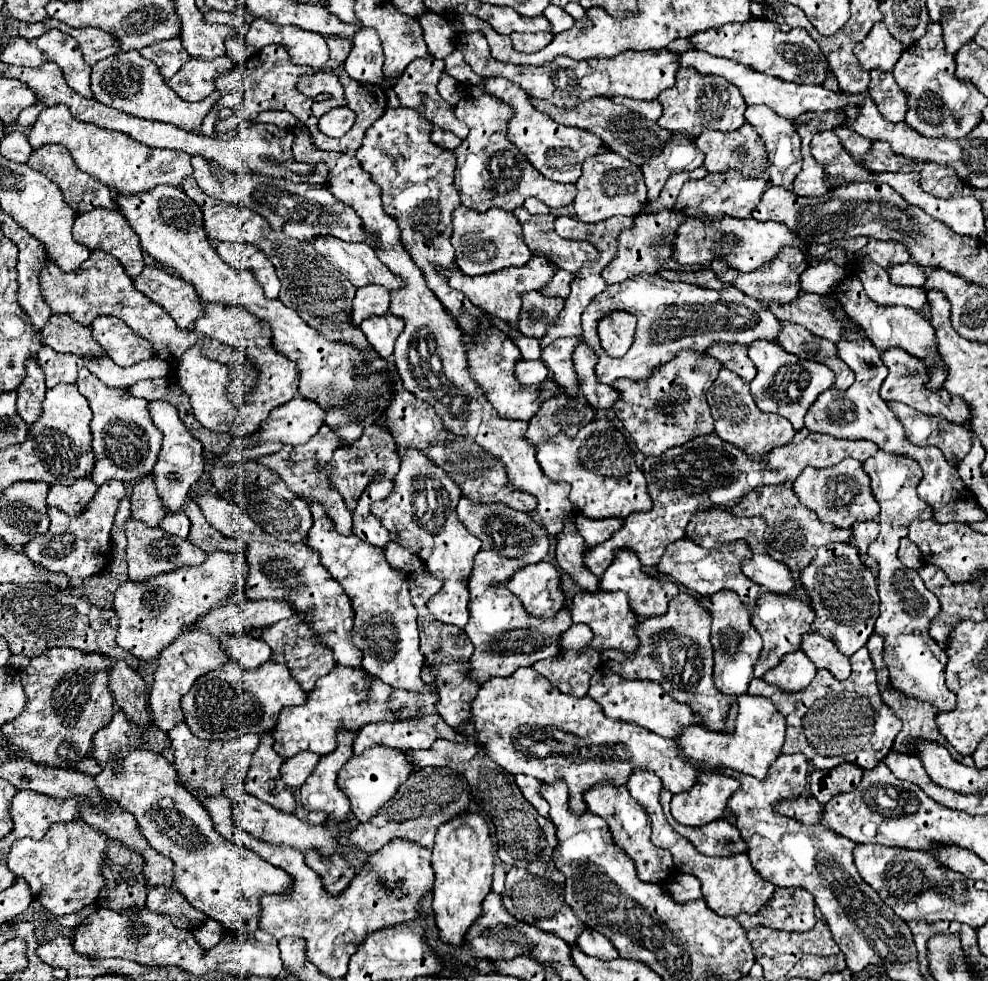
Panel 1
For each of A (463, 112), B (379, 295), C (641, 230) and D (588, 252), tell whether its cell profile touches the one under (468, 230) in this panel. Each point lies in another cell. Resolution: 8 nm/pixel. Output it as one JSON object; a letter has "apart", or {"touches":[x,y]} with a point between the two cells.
{"A":{"touches":[487,210]},"B":"apart","C":"apart","D":{"touches":[522,233]}}

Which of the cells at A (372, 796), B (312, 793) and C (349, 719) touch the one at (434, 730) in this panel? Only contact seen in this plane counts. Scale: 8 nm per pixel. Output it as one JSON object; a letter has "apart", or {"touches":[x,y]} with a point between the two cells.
{"A":{"touches":[379,745]},"B":{"touches":[352,743]},"C":{"touches":[387,720]}}

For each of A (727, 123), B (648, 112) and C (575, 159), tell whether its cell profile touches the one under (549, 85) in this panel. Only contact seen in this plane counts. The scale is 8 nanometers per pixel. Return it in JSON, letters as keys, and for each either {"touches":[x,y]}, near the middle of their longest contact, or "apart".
{"A":{"touches":[671,86]},"B":{"touches":[633,98]},"C":{"touches":[511,83]}}

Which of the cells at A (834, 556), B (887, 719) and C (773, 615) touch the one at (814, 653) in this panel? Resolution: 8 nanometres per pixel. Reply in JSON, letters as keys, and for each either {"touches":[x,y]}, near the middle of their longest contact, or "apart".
{"A":{"touches":[833,643]},"B":{"touches":[834,675]},"C":{"touches":[800,638]}}

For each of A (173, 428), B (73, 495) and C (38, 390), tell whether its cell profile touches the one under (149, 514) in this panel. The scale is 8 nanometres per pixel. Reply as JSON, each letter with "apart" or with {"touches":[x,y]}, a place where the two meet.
{"A":{"touches":[157,494]},"B":"apart","C":"apart"}

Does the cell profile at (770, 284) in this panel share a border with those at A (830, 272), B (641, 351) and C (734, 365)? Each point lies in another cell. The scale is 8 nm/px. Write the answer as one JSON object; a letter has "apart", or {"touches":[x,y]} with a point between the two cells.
{"A":{"touches":[798,280]},"B":{"touches":[749,295]},"C":"apart"}

